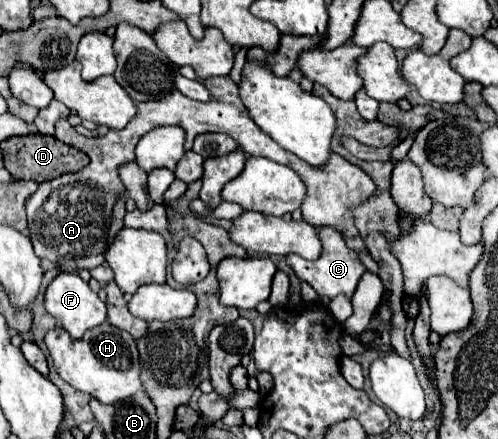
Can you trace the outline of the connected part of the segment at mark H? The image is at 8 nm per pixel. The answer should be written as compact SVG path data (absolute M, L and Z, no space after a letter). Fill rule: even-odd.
M103 322L87 330L81 340L73 340L71 336L67 336L67 332L61 332L63 328L49 330L45 334L45 344L49 348L53 368L75 390L87 392L103 404L115 404L143 390L143 384L139 380L137 344L125 330L119 330L109 322Z

